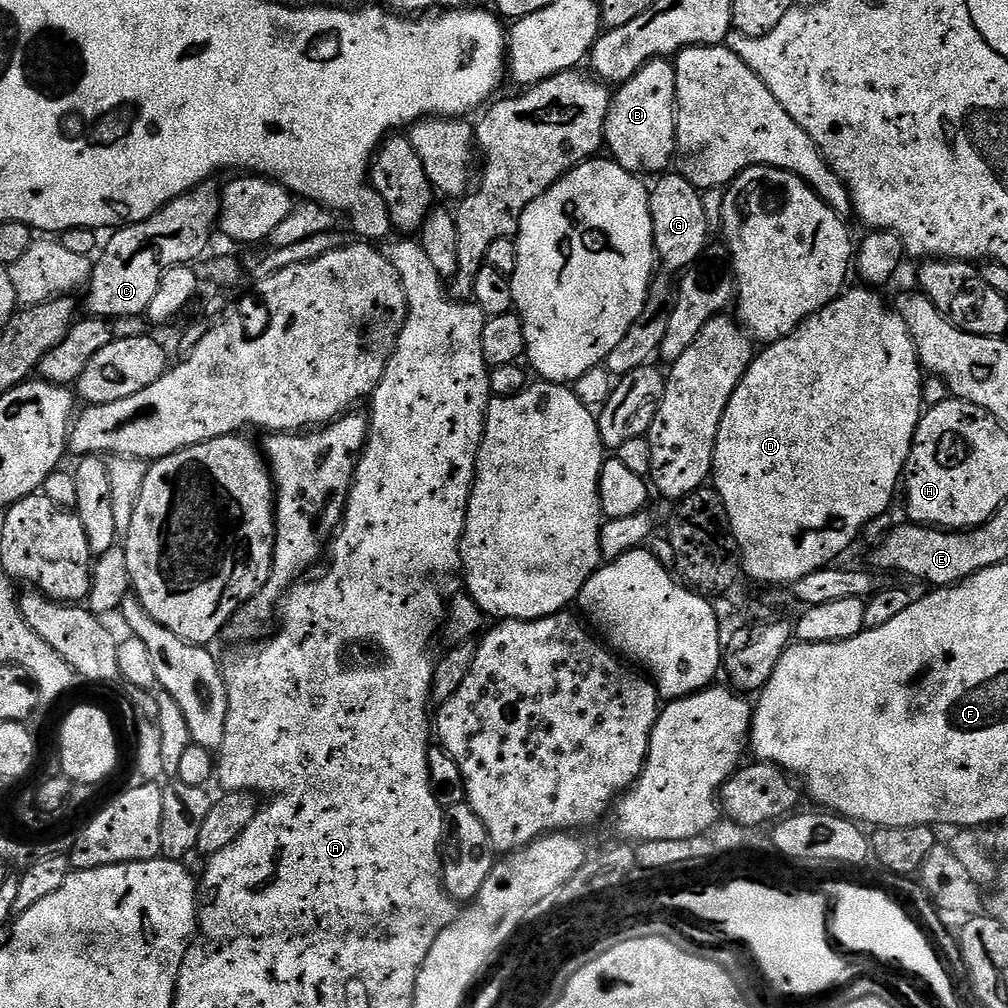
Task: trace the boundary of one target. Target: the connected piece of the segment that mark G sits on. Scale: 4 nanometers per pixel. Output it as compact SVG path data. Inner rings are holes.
M664 174L656 185L651 185L648 193L652 229L656 243L656 255L659 267L668 272L683 273L691 269L692 264L704 252L708 244L708 212L704 209L703 195L694 194L693 186L679 174Z

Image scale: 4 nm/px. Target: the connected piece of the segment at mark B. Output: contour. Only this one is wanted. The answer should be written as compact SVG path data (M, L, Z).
M671 59L651 60L634 78L619 85L611 97L604 142L611 159L628 172L660 174L673 163L676 154L676 66Z

